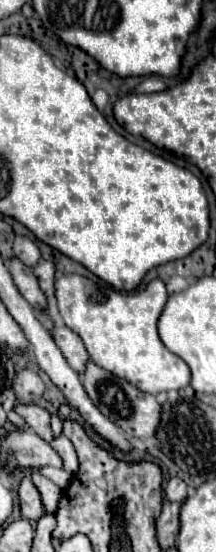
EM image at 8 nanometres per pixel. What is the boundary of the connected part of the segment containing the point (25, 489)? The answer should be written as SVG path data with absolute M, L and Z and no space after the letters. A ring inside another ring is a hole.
M23 477L21 479L19 489L17 489L17 495L19 495L19 507L21 507L21 515L23 517L27 517L31 521L37 521L39 517L45 515L43 505L41 505L41 497L39 497L39 491L31 483L31 477Z

